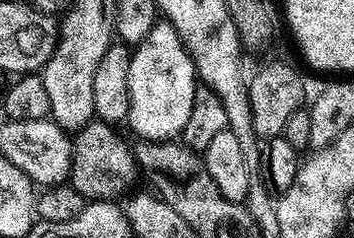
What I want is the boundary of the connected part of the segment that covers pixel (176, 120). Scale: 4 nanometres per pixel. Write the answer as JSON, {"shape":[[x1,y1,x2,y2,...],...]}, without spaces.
{"shape":[[166,19,160,20,149,31,146,38,134,46,131,54,131,62,129,63,129,115,127,116,126,124,131,125,133,132,139,136,144,142,150,143,153,141,170,141,178,138,183,132,185,123,189,120,189,111,193,111,193,95,195,94,195,87,197,84,196,69,194,63,191,61,187,49,183,46,182,39,179,38,177,31]]}

